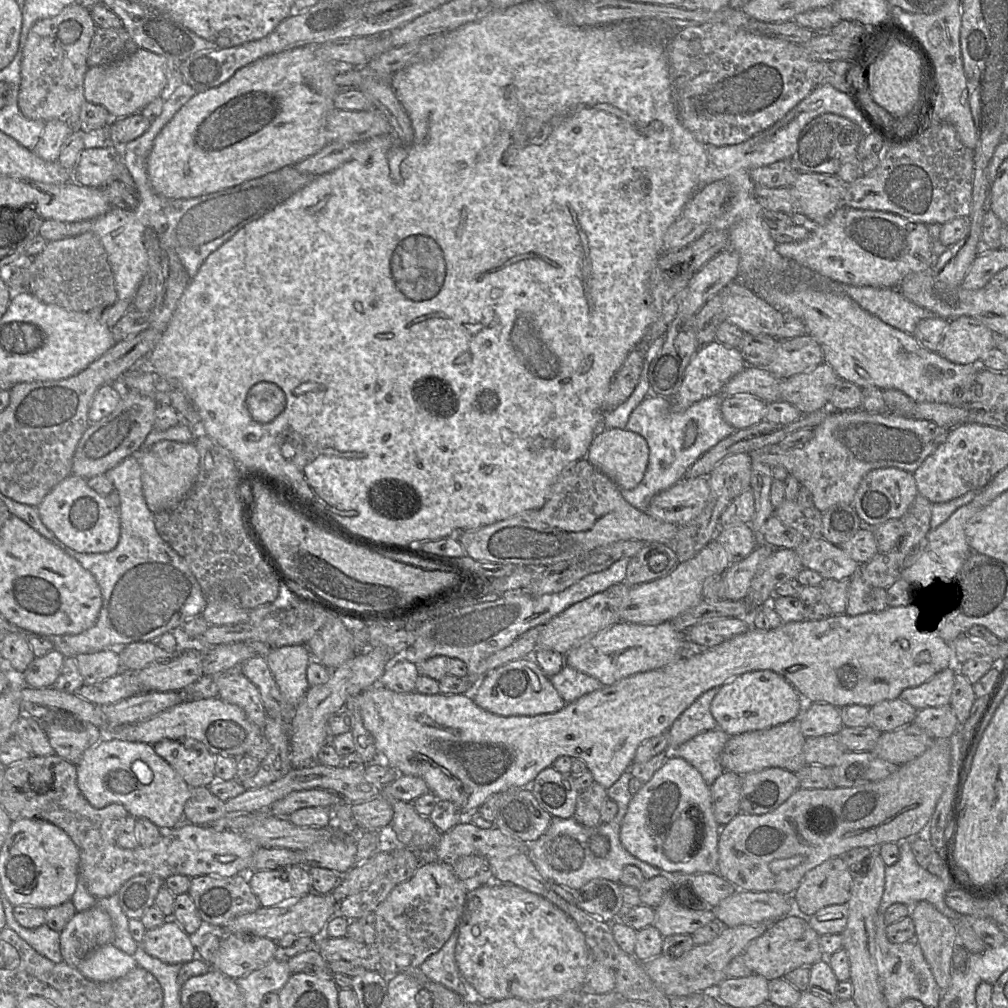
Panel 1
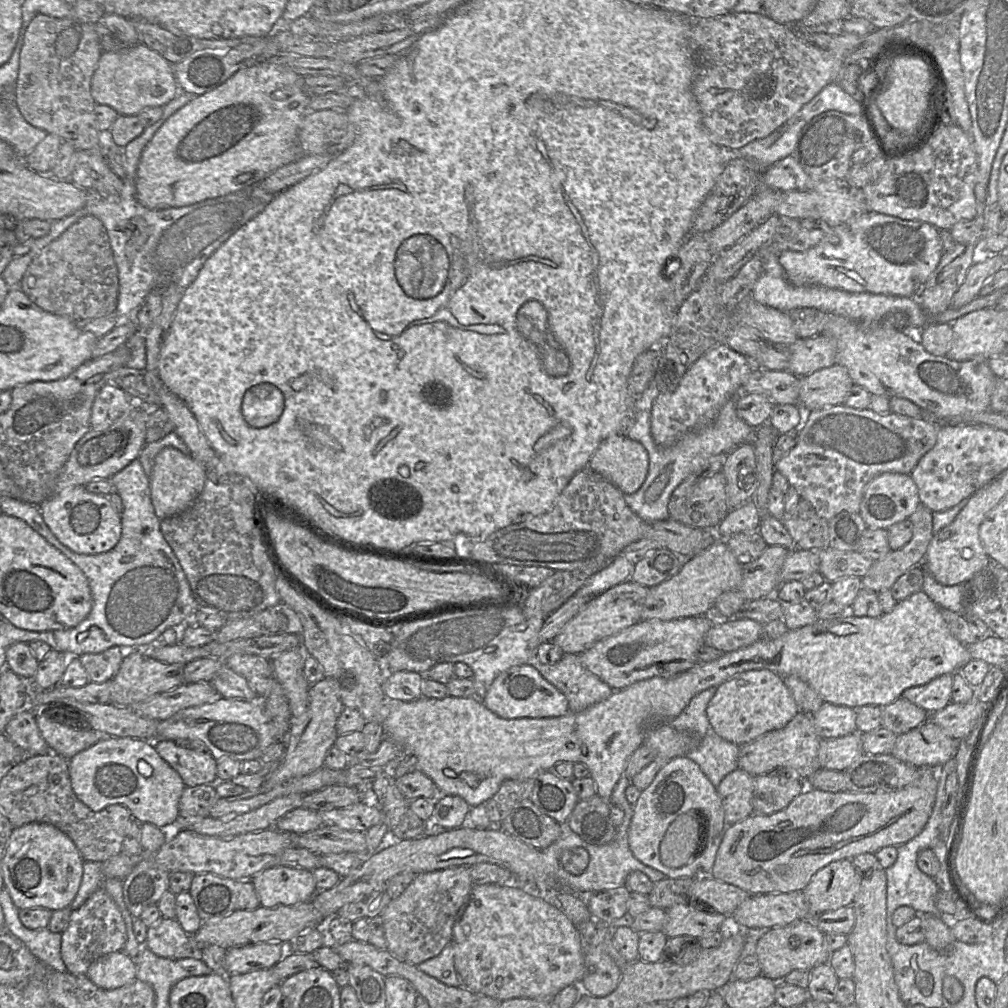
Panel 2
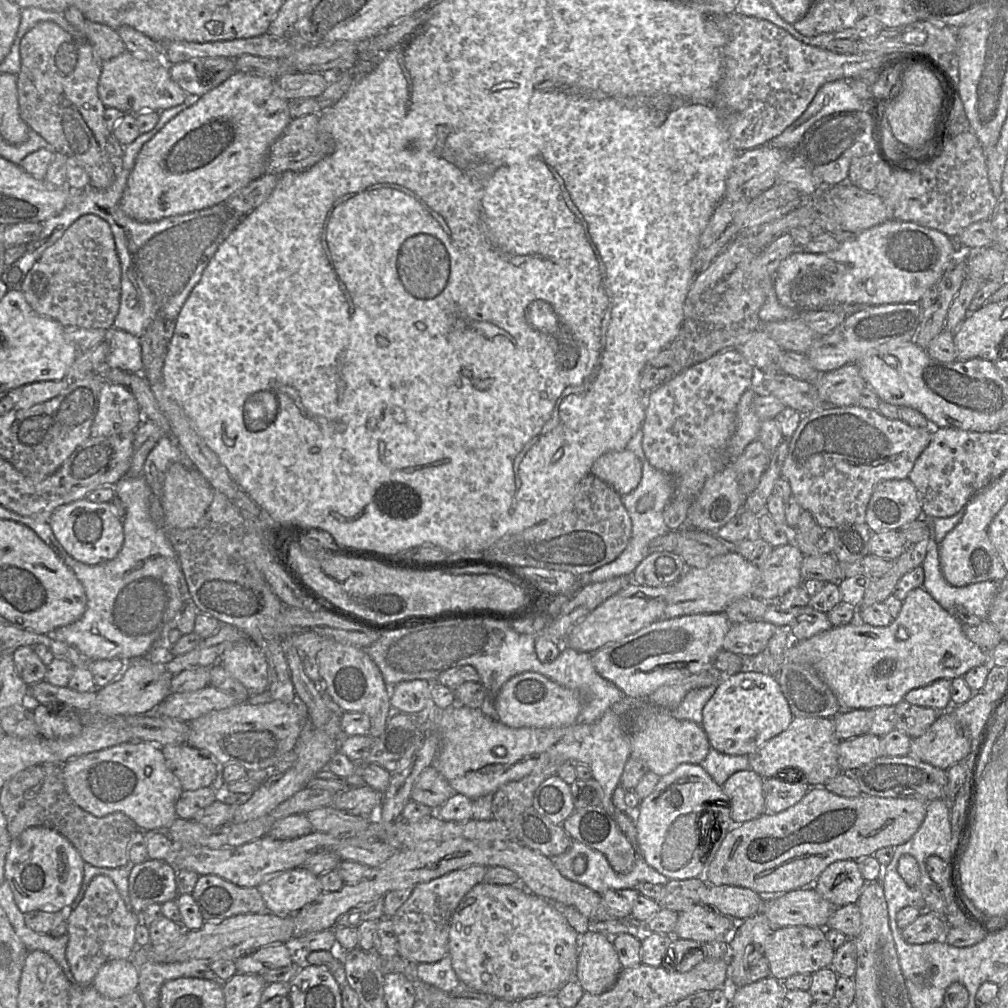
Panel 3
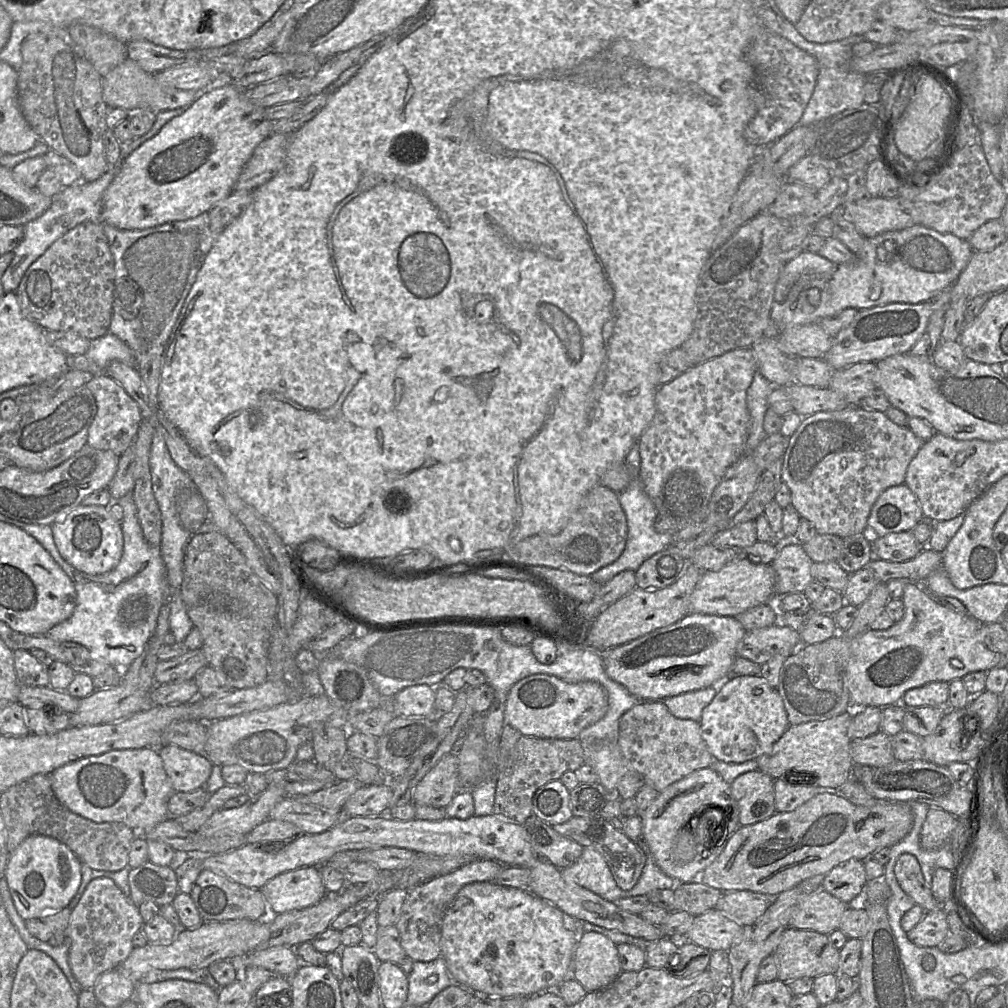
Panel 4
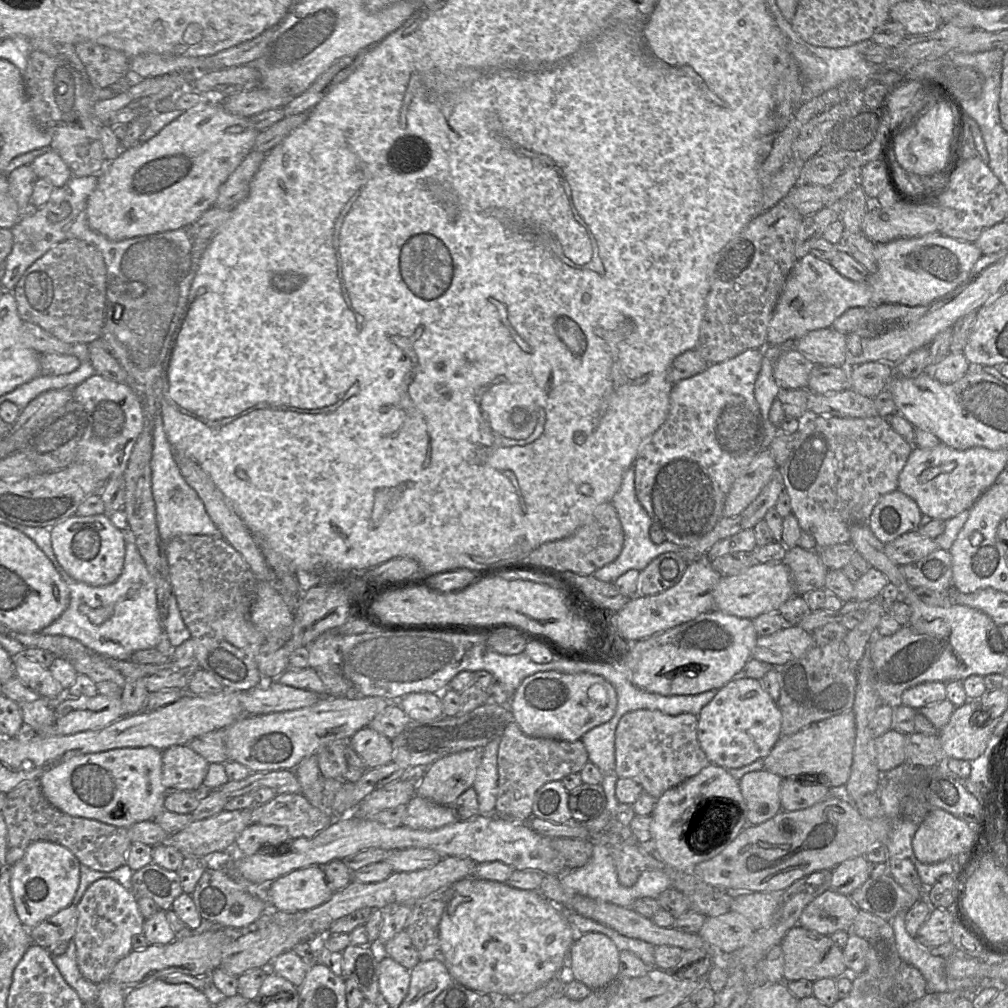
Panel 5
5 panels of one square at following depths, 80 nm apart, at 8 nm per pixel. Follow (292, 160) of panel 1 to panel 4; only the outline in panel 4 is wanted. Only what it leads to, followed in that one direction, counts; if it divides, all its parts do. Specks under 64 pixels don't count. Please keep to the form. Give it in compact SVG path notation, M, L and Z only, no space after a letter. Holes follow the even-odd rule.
M234 84L211 86L180 116L166 123L151 139L126 157L104 192L102 221L121 230L143 230L195 218L227 198L256 147L272 134L273 121Z

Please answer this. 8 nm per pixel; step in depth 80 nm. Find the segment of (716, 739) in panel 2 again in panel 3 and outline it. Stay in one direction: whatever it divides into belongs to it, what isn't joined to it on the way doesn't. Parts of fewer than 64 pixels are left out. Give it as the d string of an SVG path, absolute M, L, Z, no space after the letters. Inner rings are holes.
M712 747L699 765L721 787L734 773L750 769L748 755L728 755Z

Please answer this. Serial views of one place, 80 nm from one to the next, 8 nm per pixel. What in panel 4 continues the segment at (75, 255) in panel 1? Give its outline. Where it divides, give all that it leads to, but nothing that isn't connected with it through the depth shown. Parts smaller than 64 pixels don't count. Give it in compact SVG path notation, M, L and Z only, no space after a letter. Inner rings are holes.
M84 222L56 240L26 270L15 291L22 314L50 331L74 332L89 340L108 332L114 300L114 260L102 225Z

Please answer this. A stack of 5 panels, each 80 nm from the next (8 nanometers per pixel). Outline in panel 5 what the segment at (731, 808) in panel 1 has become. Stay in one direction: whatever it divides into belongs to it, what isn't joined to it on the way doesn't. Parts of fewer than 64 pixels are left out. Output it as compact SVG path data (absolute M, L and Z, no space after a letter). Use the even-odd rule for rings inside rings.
M765 769L746 773L739 786L747 806L748 825L758 825L781 810L780 787L783 778Z

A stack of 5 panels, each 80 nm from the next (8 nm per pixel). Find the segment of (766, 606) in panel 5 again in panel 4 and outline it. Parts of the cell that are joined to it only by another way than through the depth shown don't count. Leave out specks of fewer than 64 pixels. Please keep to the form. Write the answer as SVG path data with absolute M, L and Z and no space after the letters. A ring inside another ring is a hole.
M746 557L736 559L719 571L705 571L689 599L689 613L733 616L766 604L775 594L776 574L770 564L757 564Z

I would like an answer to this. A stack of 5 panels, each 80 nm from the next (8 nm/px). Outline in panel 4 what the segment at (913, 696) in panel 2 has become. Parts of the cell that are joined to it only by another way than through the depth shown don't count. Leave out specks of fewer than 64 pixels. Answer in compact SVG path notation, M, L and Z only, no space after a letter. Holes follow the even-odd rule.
M944 681L930 682L906 691L901 699L905 706L936 706L951 709L948 705L949 683Z

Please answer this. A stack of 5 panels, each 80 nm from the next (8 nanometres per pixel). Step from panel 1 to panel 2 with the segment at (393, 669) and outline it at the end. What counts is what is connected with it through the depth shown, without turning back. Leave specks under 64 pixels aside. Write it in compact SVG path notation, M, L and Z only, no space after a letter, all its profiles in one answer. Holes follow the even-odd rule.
M397 671L386 675L383 681L383 691L386 697L405 702L422 697L422 674L412 671Z

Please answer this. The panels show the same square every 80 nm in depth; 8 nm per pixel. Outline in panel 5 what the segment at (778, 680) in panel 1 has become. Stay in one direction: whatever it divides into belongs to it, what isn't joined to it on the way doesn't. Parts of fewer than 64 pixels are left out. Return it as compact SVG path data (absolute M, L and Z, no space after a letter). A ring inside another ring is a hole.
M741 674L718 689L714 698L698 715L697 739L710 764L737 769L764 759L782 736L782 715L776 701L763 689L761 681Z

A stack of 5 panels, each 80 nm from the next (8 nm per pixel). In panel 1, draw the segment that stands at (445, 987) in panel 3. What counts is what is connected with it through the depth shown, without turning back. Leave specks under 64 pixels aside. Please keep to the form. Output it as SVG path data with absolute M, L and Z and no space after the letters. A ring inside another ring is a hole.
M457 926L441 949L429 956L419 966L419 969L428 979L444 985L463 997L466 994L465 980L455 961L455 947L458 937Z

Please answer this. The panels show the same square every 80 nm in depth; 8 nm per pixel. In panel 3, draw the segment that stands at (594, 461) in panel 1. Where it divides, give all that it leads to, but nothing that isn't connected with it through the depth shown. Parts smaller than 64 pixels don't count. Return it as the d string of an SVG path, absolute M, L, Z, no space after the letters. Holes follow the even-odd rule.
M623 449L600 456L590 472L622 496L635 490L640 483L642 464L633 452Z

